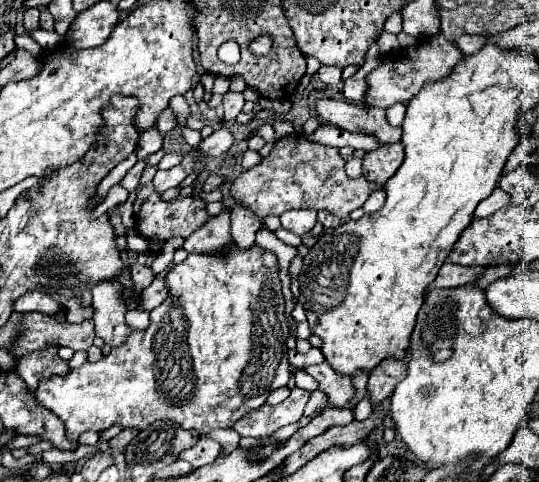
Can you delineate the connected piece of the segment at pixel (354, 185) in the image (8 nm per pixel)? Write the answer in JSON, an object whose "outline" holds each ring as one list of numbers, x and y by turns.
{"outline":[[289,134,275,142,267,158,237,178,237,184,231,186,231,196,251,208,261,220,291,208,327,210,343,220,355,208,361,208,373,190,383,190,383,186,367,182,365,178,347,178,337,148,309,142,299,134]]}

